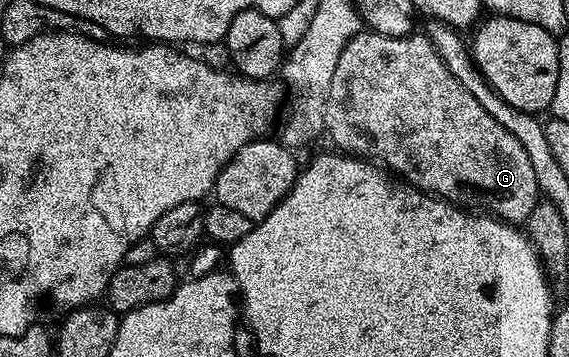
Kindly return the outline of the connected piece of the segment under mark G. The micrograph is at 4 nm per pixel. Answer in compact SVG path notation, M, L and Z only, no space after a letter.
M361 31L357 37L348 40L346 47L342 47L342 56L338 58L338 67L334 67L334 79L330 79L330 91L326 95L326 137L336 144L333 146L337 150L365 159L375 158L397 178L422 193L479 207L501 221L527 222L541 192L526 147L522 147L522 143L514 139L502 123L494 120L494 115L485 111L450 71L446 71L446 63L442 63L427 36L416 36L383 37Z

